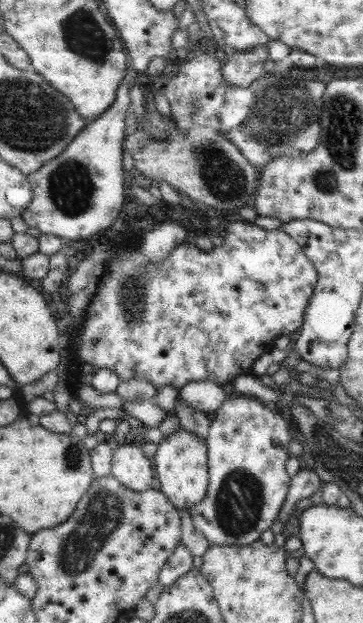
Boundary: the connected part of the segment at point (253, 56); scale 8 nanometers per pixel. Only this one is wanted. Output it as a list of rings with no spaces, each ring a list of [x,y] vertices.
[[[260,45],[226,57],[223,66],[224,79],[230,85],[248,88],[254,81],[264,77],[267,74],[264,64],[266,60],[270,60],[266,48],[266,45]]]

